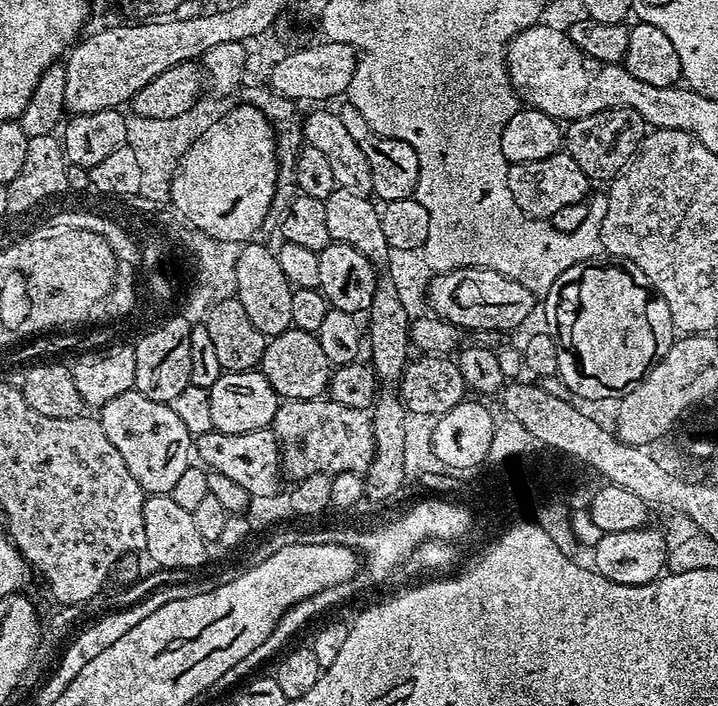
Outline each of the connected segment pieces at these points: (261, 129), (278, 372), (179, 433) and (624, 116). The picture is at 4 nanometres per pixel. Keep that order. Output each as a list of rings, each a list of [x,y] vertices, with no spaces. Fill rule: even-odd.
[[[240,104],[221,120],[216,120],[192,145],[188,144],[174,170],[171,207],[188,223],[216,239],[248,242],[260,232],[263,219],[271,208],[275,194],[277,170],[277,133],[260,108]]]
[[[291,327],[268,340],[259,371],[264,373],[270,386],[274,386],[277,396],[284,400],[319,400],[329,391],[334,365],[326,358],[314,332]]]
[[[132,389],[118,398],[110,398],[110,402],[103,404],[99,412],[98,419],[102,430],[106,430],[106,438],[114,442],[130,474],[138,478],[145,493],[171,493],[180,475],[190,466],[191,460],[188,459],[194,456],[194,437],[172,405],[154,402],[154,398],[146,398]]]
[[[611,108],[571,121],[566,128],[566,151],[578,166],[582,166],[589,181],[611,182],[635,158],[645,135],[646,125],[638,110]]]

